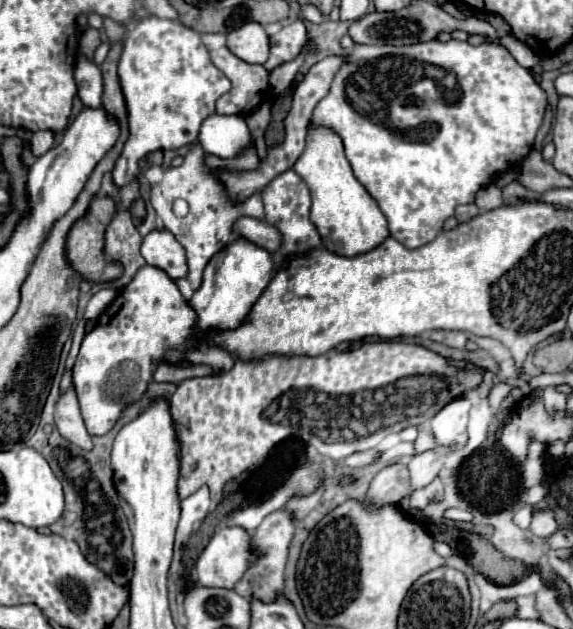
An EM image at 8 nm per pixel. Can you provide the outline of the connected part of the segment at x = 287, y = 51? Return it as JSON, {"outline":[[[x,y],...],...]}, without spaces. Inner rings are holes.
{"outline":[[[296,19],[294,23],[282,27],[276,35],[270,37],[270,59],[264,63],[268,71],[276,69],[278,65],[292,61],[306,43],[306,25],[304,21]]]}

